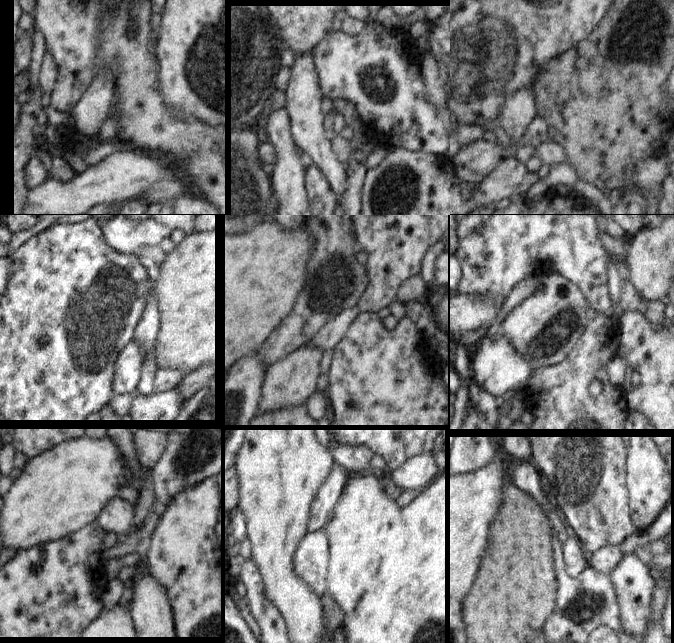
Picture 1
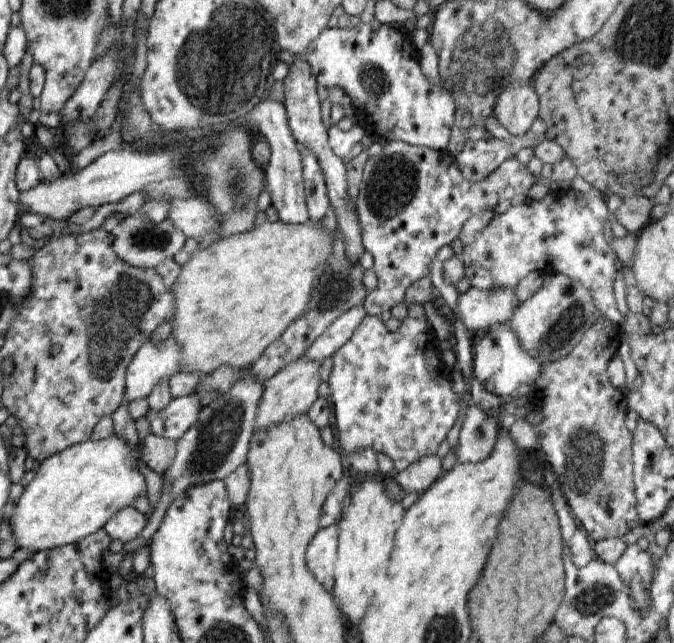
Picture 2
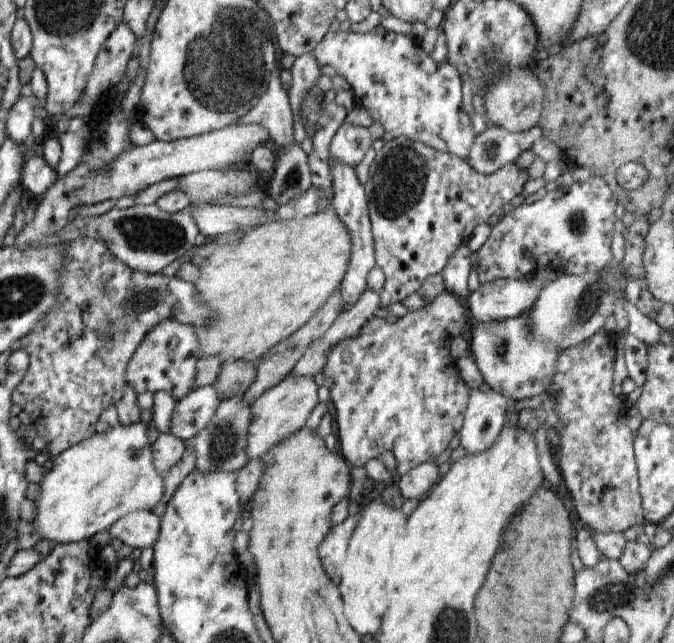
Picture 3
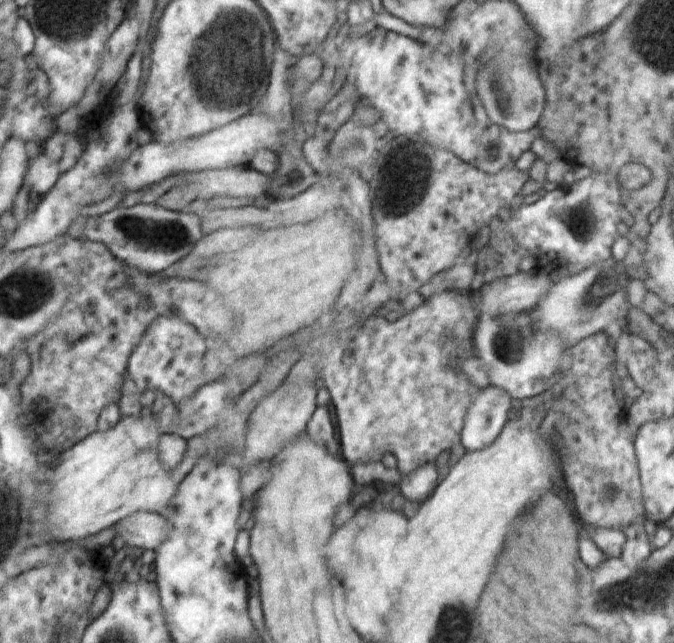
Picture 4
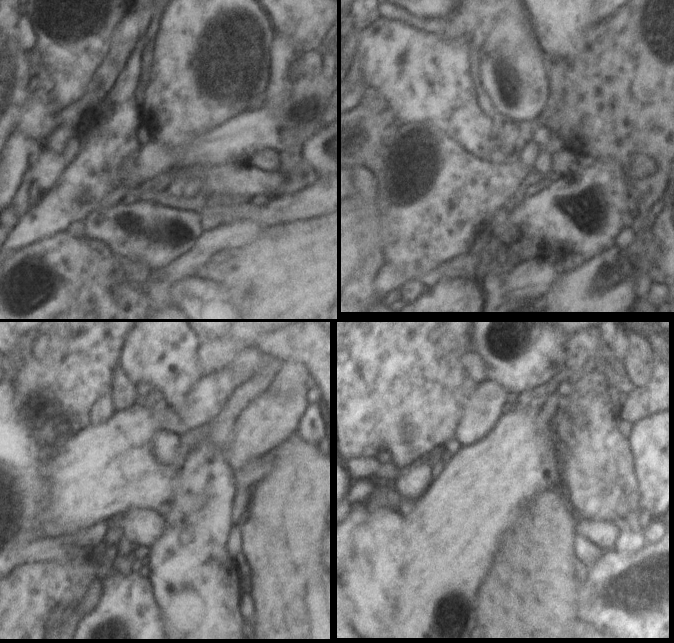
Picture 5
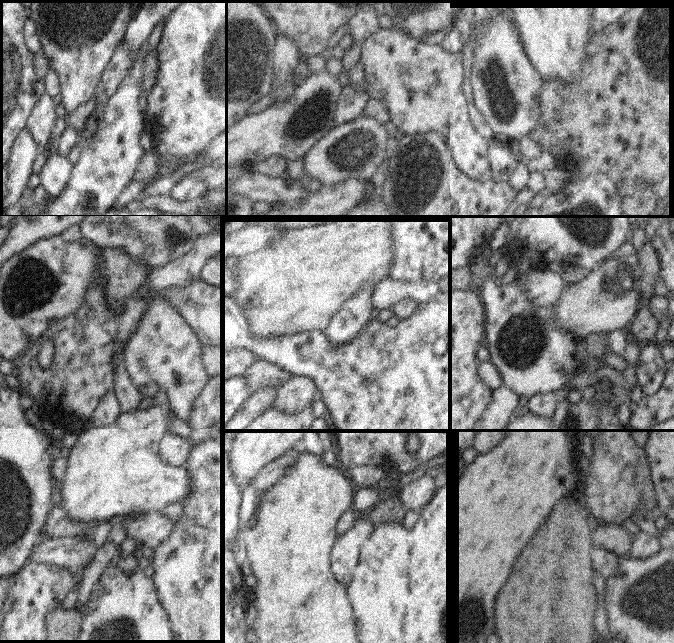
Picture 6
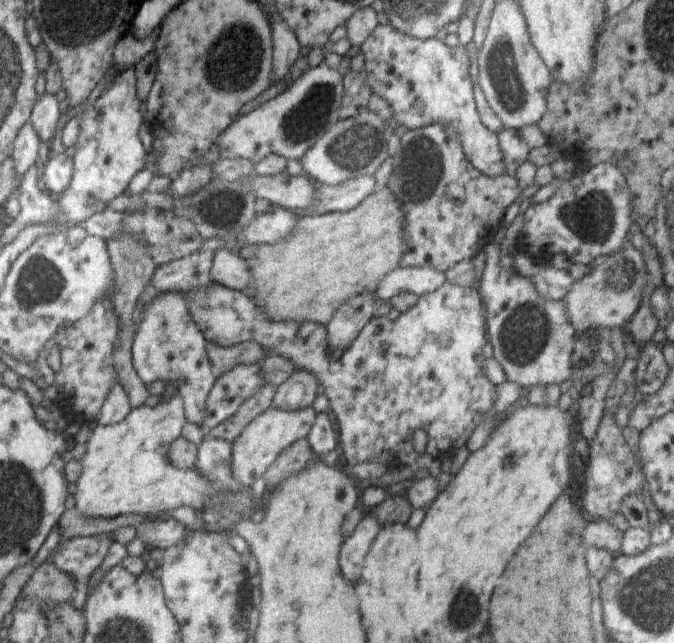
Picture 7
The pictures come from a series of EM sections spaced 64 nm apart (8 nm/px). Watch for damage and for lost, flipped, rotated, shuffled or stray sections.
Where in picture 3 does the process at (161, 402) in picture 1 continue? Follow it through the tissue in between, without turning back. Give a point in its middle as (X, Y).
(196, 410)

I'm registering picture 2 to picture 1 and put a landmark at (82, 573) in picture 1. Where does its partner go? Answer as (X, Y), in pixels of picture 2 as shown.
(86, 580)

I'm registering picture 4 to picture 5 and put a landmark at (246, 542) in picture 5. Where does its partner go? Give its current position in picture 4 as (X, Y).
(254, 547)

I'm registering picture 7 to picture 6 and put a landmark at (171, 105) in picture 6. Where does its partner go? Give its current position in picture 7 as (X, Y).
(169, 102)

